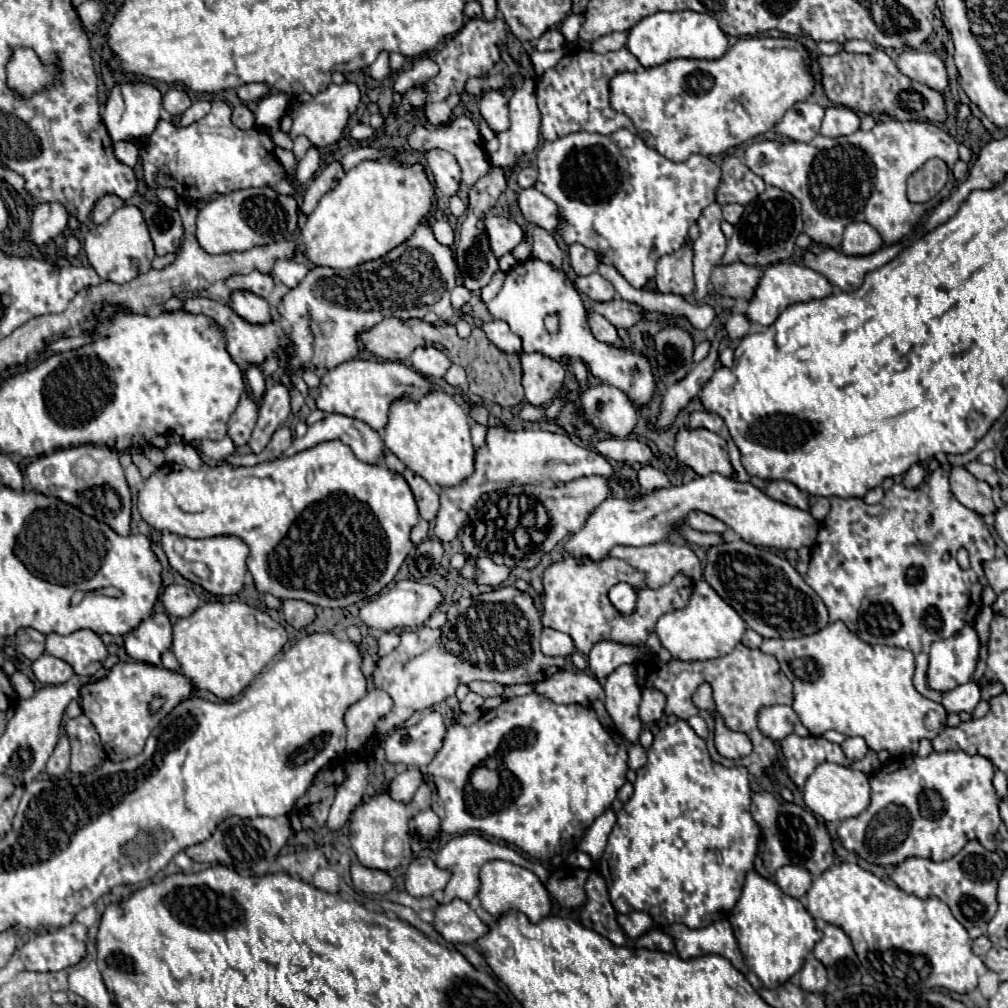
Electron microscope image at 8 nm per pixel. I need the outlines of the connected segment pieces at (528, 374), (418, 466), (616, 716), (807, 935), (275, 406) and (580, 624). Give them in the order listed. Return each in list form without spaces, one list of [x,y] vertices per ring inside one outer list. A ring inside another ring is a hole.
[[[521,353],[521,365],[525,399],[537,407],[551,403],[565,381],[565,369],[561,367],[561,363],[545,355]]]
[[[439,389],[419,401],[393,401],[383,443],[431,487],[455,487],[475,471],[469,415],[451,395]]]
[[[633,665],[617,667],[605,683],[605,707],[617,731],[629,743],[639,739],[643,723],[639,719],[641,689],[635,679]]]
[[[755,871],[747,873],[741,899],[731,909],[729,921],[747,967],[757,973],[767,989],[775,989],[789,981],[789,977],[803,967],[805,955],[813,951],[815,943],[821,939],[813,917],[807,913],[801,901],[785,895],[773,881]]]
[[[275,383],[267,389],[263,401],[259,403],[259,421],[249,439],[249,447],[253,453],[263,451],[273,433],[287,421],[291,413],[291,387],[293,383]]]
[[[565,557],[551,567],[547,567],[543,575],[543,625],[563,631],[571,635],[579,653],[587,655],[591,647],[601,641],[617,641],[623,645],[645,645],[649,633],[655,629],[655,623],[661,615],[683,609],[687,599],[691,597],[693,581],[685,575],[675,575],[667,585],[659,589],[649,589],[639,571],[629,567],[623,559],[603,559],[597,563],[579,565],[573,557]],[[615,583],[631,583],[631,587],[639,587],[639,603],[631,615],[619,615],[611,601],[607,599],[607,591]]]

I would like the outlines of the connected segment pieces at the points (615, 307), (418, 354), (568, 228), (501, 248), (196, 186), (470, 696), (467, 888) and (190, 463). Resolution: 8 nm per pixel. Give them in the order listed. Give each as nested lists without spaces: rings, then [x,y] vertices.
[[[611,299],[607,303],[591,301],[589,309],[593,313],[599,313],[605,319],[609,319],[615,327],[623,327],[623,329],[629,329],[631,325],[635,325],[641,319],[641,313],[643,313],[643,309],[639,305],[627,303],[623,299]]]
[[[419,347],[411,353],[411,367],[417,371],[417,373],[423,373],[427,377],[445,377],[447,369],[451,367],[451,361],[449,357],[435,349],[435,347]]]
[[[619,129],[611,135],[577,131],[545,143],[537,153],[537,167],[539,179],[535,187],[559,207],[561,225],[557,227],[557,235],[561,235],[567,245],[581,243],[599,253],[599,261],[613,265],[637,289],[655,277],[655,265],[663,255],[683,247],[689,227],[699,219],[701,211],[715,201],[715,189],[721,179],[721,167],[709,157],[691,155],[683,163],[673,163],[627,129]]]
[[[489,213],[489,215],[485,215],[483,225],[485,225],[489,247],[497,257],[511,253],[525,239],[521,227],[511,219],[497,217],[497,215]]]
[[[213,101],[211,111],[203,119],[199,119],[187,127],[161,119],[157,123],[155,131],[141,143],[139,161],[143,167],[143,181],[147,183],[149,189],[169,187],[177,193],[177,197],[181,197],[185,201],[193,201],[193,203],[201,203],[215,193],[225,195],[225,193],[231,193],[237,189],[263,187],[263,185],[275,187],[281,179],[293,181],[295,171],[297,171],[297,159],[295,159],[293,151],[279,149],[271,141],[267,131],[261,131],[261,129],[245,131],[245,129],[235,127],[231,123],[231,107],[225,101]]]
[[[473,691],[467,693],[467,697],[461,701],[461,711],[463,713],[471,713],[475,709],[479,709],[483,705],[483,697],[481,695],[475,695]]]
[[[467,833],[467,835],[457,835],[453,839],[449,839],[435,857],[435,863],[439,869],[447,869],[451,873],[449,883],[443,889],[443,903],[451,903],[451,899],[463,899],[463,901],[471,901],[473,895],[479,891],[479,869],[483,867],[483,863],[491,861],[491,859],[503,859],[503,861],[513,861],[519,867],[525,867],[529,871],[533,871],[541,883],[545,883],[549,879],[549,871],[539,863],[539,861],[529,861],[525,859],[521,853],[517,853],[515,849],[507,847],[507,845],[499,845],[499,843],[491,843],[485,841],[483,837],[475,835],[475,833]]]
[[[167,445],[163,449],[167,461],[171,463],[179,463],[179,465],[185,465],[189,469],[199,469],[203,465],[203,459],[201,455],[197,453],[197,449],[193,449],[191,445]]]

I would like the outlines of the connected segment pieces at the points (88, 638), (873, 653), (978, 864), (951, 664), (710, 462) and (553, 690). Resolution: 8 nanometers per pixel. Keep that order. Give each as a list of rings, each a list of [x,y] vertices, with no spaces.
[[[91,629],[73,631],[71,635],[45,635],[45,651],[67,661],[77,675],[91,677],[109,655],[107,647]]]
[[[841,621],[799,639],[765,639],[761,651],[775,655],[793,683],[793,709],[811,735],[819,737],[835,729],[847,737],[863,737],[871,751],[885,749],[895,757],[907,757],[917,753],[921,739],[935,739],[937,735],[925,727],[929,711],[939,713],[945,725],[945,707],[923,697],[913,685],[913,653],[899,647],[869,645]]]
[[[969,841],[955,857],[935,863],[931,859],[911,857],[897,865],[891,873],[891,879],[907,893],[917,895],[921,899],[939,897],[949,905],[953,917],[965,927],[979,927],[983,933],[987,931],[987,923],[993,919],[997,911],[997,881],[1003,873],[1005,863],[999,853],[987,851],[979,841]]]
[[[971,625],[943,641],[935,641],[929,651],[929,687],[937,691],[951,691],[967,683],[977,667],[979,637]]]
[[[681,427],[675,433],[675,455],[681,463],[691,467],[697,475],[721,473],[723,477],[733,475],[733,467],[727,455],[727,443],[721,435],[699,429]]]
[[[565,669],[538,682],[535,692],[555,703],[579,703],[589,705],[601,695],[601,685],[587,673],[569,673]]]

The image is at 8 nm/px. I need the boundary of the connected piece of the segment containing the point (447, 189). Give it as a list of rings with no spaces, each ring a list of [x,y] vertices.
[[[443,149],[425,151],[425,159],[427,159],[427,169],[433,173],[437,189],[445,197],[453,197],[461,183],[461,169],[457,159]]]

